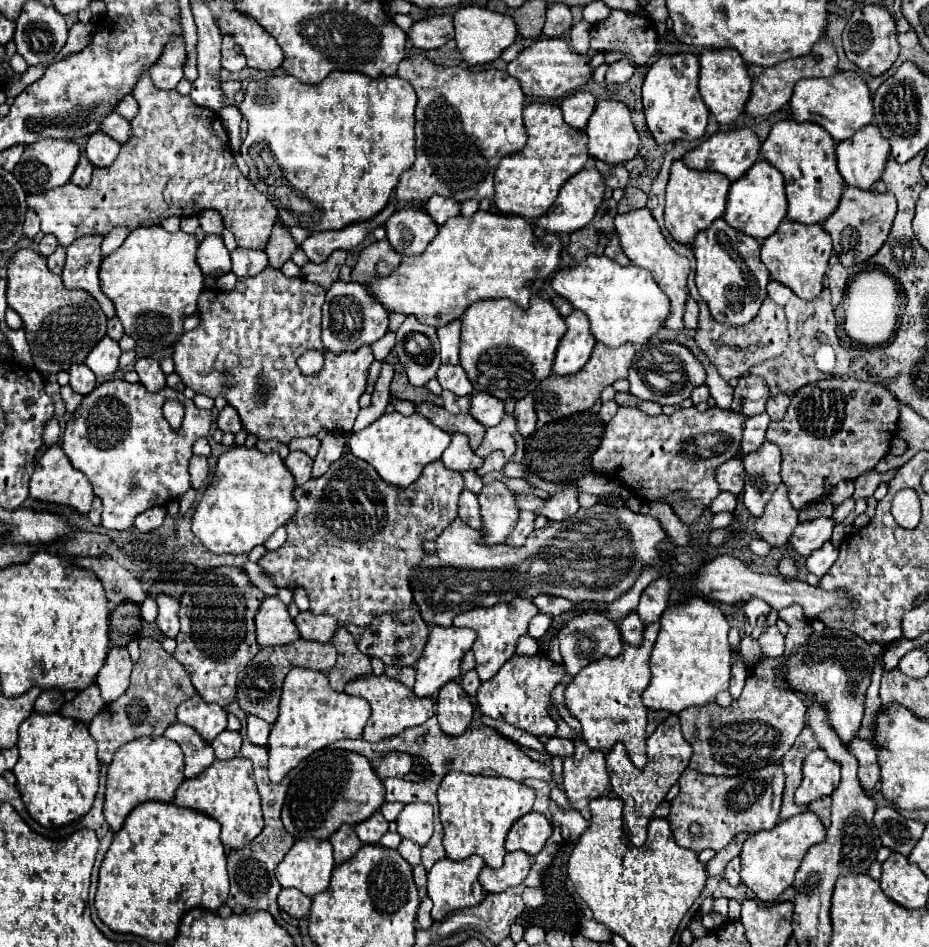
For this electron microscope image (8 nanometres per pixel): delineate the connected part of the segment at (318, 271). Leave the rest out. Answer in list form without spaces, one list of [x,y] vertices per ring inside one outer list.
[[[334,251],[324,263],[308,263],[306,267],[302,267],[302,277],[308,279],[310,283],[320,283],[324,289],[328,289],[336,279],[338,279],[338,271],[344,265],[346,253]]]

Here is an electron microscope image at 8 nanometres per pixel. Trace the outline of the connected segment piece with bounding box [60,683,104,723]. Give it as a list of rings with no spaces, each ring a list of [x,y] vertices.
[[[94,685],[82,689],[72,701],[68,701],[60,713],[72,717],[72,719],[80,719],[84,723],[90,723],[92,717],[104,709],[104,701],[102,701],[102,695],[100,695],[100,689]]]

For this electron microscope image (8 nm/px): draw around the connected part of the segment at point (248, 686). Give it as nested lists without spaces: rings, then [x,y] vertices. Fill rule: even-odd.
[[[298,639],[280,647],[262,647],[256,657],[248,663],[248,667],[240,673],[238,679],[238,703],[244,713],[256,715],[268,723],[274,723],[278,717],[278,703],[282,695],[284,677],[292,667],[310,667],[318,671],[328,671],[336,665],[336,647],[332,643],[318,643]]]

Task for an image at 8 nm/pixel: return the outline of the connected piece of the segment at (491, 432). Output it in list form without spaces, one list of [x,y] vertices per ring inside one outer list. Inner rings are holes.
[[[504,415],[500,425],[486,429],[486,437],[484,437],[482,445],[476,449],[476,455],[486,457],[498,449],[504,453],[506,461],[520,463],[524,457],[524,439],[518,433],[514,415]]]

